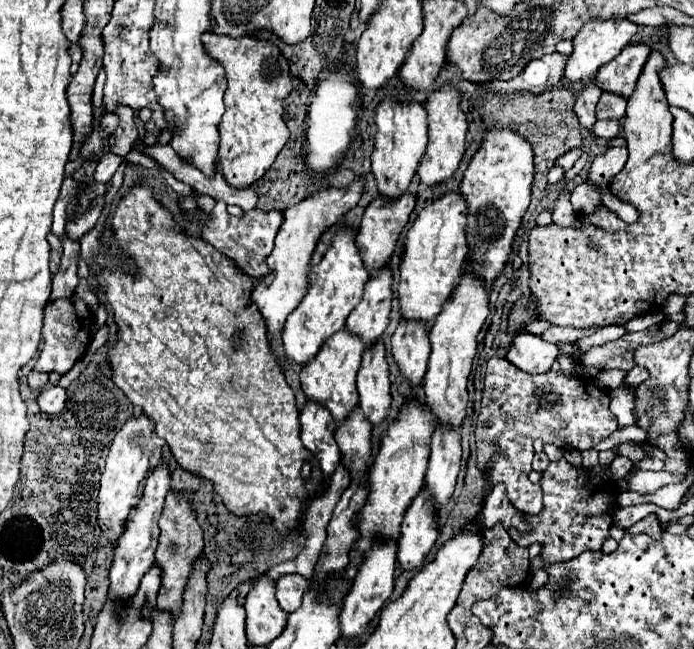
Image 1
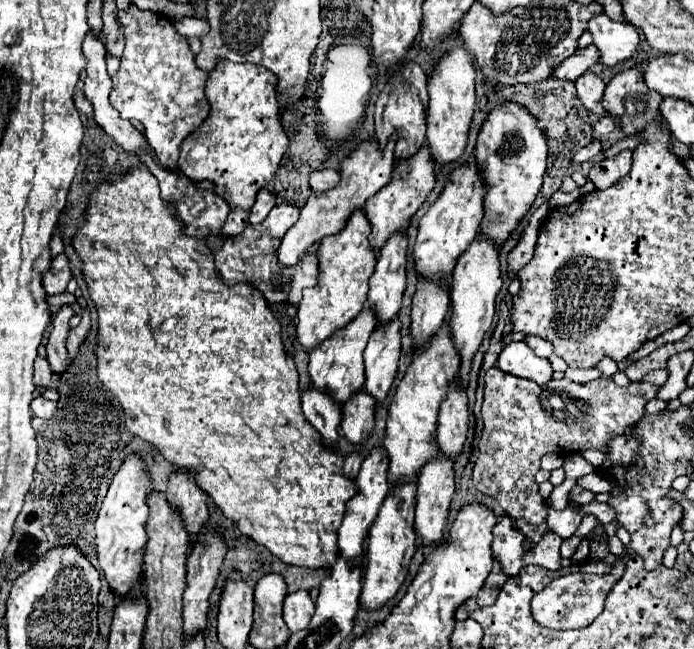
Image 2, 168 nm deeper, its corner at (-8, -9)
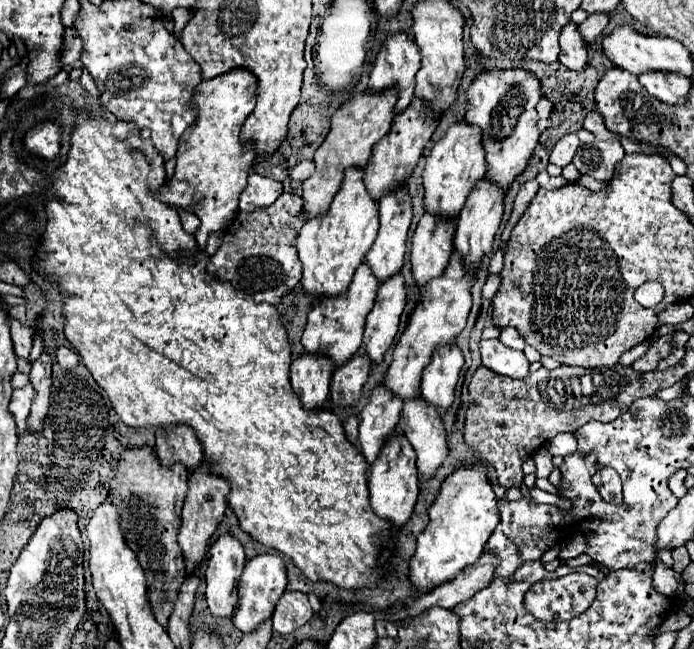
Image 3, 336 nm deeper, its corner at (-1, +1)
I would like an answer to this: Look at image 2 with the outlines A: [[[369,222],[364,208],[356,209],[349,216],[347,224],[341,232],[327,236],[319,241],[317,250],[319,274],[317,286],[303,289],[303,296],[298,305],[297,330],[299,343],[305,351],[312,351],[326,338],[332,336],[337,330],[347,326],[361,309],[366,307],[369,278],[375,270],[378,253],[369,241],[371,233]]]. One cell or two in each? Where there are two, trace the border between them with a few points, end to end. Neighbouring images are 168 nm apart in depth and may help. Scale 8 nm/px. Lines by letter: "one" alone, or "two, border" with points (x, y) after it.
A: one

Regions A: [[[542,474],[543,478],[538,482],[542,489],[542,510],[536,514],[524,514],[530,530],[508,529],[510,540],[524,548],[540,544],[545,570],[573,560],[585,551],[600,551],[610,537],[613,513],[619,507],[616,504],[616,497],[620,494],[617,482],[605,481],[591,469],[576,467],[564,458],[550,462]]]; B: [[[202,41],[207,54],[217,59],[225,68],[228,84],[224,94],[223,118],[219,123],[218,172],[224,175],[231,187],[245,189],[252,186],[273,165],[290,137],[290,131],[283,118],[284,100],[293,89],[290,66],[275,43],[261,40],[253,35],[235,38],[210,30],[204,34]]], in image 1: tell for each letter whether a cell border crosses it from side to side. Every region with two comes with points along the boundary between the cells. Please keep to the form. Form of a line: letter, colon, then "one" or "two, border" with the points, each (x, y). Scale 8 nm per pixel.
A: one
B: one

